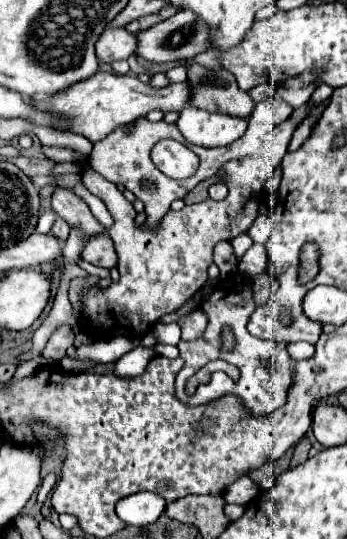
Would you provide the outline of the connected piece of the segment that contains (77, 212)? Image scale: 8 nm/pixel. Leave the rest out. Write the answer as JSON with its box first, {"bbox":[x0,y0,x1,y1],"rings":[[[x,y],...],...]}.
{"bbox":[50,188,104,238],"rings":[[[56,188],[56,192],[52,192],[50,204],[52,204],[54,212],[60,218],[64,218],[70,226],[80,226],[84,232],[84,238],[104,232],[104,228],[90,214],[90,208],[72,190]]]}

